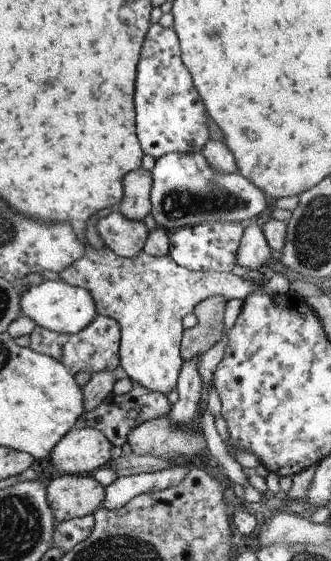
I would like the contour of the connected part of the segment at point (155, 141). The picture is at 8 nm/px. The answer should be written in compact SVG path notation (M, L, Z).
M151 23L139 51L134 80L134 127L142 154L159 158L168 152L192 153L209 140L202 100L180 59L178 38L172 27Z

